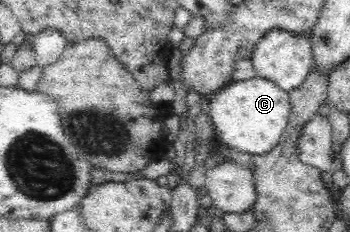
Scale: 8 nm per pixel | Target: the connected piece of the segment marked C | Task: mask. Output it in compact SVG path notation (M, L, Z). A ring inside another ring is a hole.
M256 76L249 80L233 81L208 96L206 108L218 142L251 156L261 156L279 143L289 121L290 99L284 89Z

